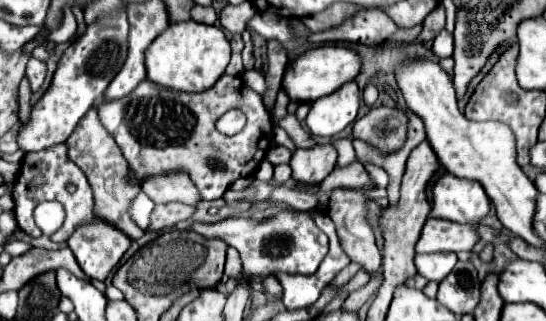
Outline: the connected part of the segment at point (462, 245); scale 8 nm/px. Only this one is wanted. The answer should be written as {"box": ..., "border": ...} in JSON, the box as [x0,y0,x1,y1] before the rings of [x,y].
{"box":[415,218,477,252],"border":[[[429,218],[415,246],[415,252],[471,252],[477,240],[477,228],[467,228],[467,224],[451,224],[449,220]]]}

